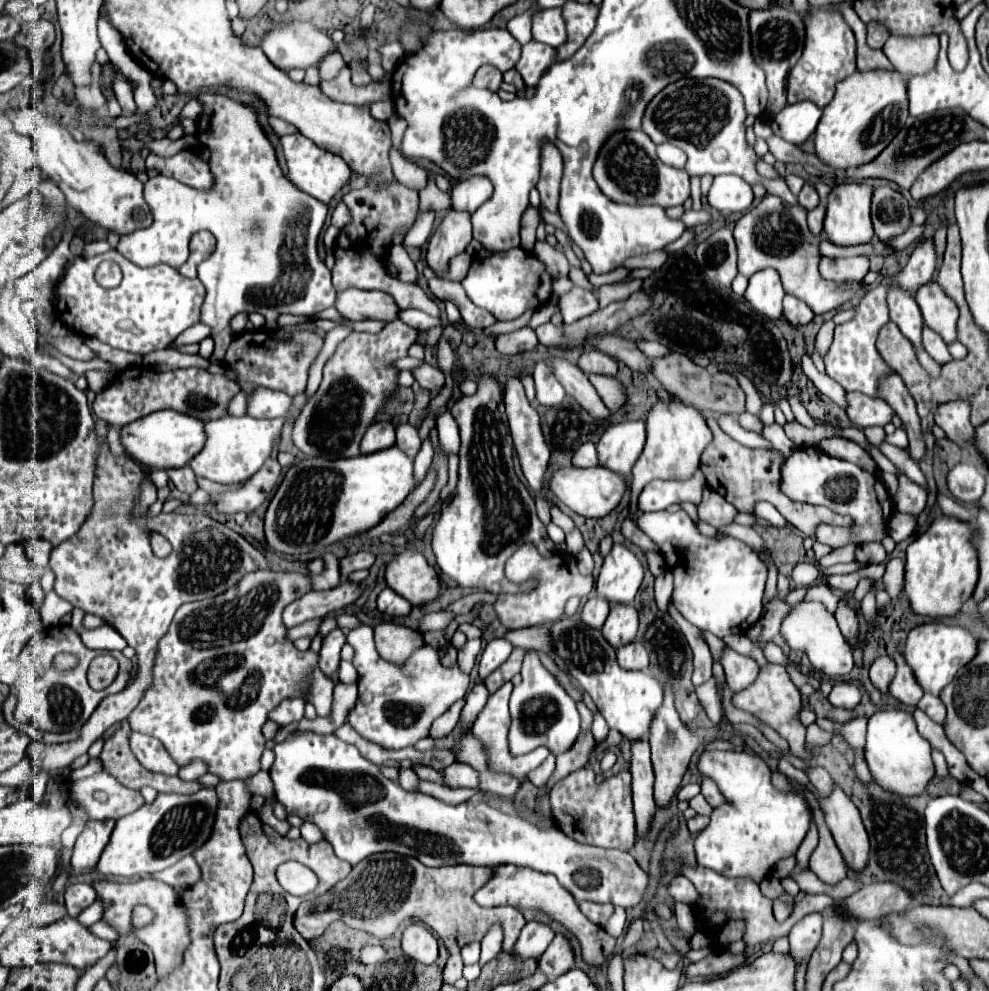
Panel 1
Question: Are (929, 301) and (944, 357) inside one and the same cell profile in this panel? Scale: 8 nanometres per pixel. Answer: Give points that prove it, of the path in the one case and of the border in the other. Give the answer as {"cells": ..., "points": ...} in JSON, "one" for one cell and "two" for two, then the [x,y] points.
{"cells":"two","points":[[924,322],[929,327],[931,327],[931,329],[934,329],[936,332],[939,332],[939,335],[945,340],[945,343],[947,344]]}

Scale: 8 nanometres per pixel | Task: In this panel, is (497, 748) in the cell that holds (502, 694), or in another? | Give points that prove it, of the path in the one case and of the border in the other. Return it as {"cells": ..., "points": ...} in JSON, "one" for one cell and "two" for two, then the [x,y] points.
{"cells":"one","points":[[499,721]]}

